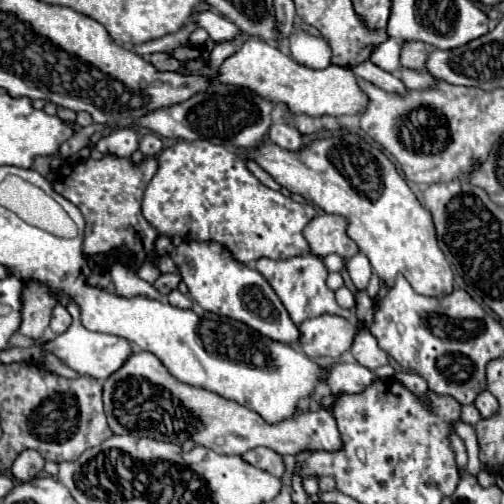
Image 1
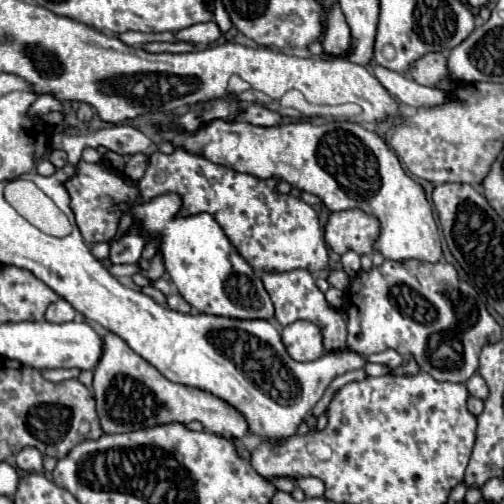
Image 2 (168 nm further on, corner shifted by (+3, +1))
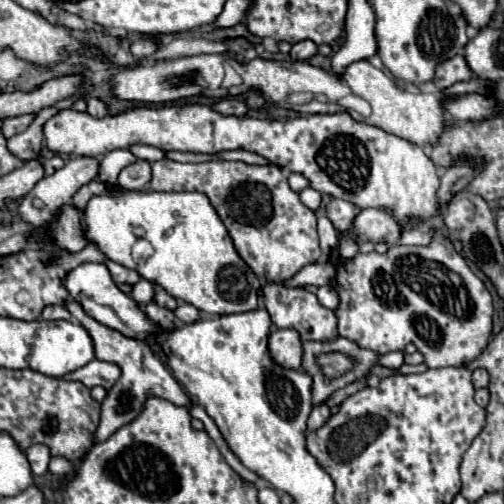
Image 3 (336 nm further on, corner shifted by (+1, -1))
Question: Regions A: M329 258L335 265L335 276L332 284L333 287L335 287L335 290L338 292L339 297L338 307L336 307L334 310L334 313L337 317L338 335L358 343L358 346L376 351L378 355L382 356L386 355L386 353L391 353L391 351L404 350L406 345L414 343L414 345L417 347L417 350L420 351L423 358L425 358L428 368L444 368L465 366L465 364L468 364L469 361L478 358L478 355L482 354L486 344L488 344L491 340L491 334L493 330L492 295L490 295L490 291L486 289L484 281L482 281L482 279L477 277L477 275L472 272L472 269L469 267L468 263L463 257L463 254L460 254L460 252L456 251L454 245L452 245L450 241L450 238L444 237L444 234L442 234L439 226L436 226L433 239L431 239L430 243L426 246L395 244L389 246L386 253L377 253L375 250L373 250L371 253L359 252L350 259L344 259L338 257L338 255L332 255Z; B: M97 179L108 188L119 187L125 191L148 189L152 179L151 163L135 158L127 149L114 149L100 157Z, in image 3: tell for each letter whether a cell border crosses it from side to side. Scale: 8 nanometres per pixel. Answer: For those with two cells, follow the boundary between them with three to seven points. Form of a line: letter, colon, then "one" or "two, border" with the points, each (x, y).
A: one
B: two, border (137, 160), (128, 164), (117, 175), (117, 186)

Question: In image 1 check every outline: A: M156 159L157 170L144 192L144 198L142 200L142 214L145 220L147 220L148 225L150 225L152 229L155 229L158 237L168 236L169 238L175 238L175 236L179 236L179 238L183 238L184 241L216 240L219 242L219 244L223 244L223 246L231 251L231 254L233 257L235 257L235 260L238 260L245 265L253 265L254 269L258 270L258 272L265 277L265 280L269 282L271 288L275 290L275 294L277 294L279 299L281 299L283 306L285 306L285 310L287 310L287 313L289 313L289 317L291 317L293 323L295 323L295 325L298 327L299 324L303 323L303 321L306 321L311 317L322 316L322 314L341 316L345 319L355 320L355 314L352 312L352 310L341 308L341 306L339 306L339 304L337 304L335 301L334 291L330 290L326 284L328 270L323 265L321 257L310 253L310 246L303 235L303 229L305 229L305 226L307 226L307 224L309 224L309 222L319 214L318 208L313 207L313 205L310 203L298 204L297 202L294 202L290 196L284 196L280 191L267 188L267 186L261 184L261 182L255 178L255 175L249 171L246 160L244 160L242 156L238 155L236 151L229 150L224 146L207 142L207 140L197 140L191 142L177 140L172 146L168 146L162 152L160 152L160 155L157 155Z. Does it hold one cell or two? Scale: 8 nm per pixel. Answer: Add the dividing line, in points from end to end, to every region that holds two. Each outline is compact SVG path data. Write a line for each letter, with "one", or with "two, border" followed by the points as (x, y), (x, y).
A: two, border (309, 253), (277, 260), (261, 257), (252, 264)

